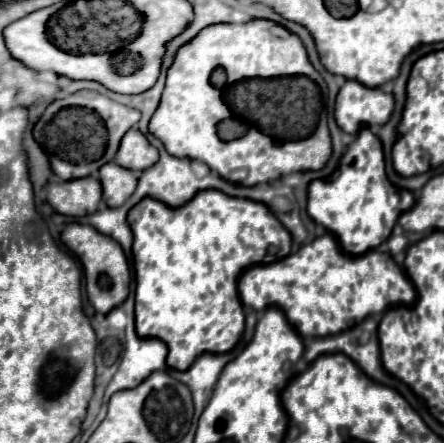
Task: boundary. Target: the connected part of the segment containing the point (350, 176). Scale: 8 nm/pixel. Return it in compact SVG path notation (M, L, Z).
M361 129L355 143L349 145L341 159L339 175L333 181L313 181L309 185L307 213L311 219L329 229L343 245L345 253L363 255L377 249L391 237L401 213L415 205L415 197L407 189L395 187L385 175L383 145L369 129Z

